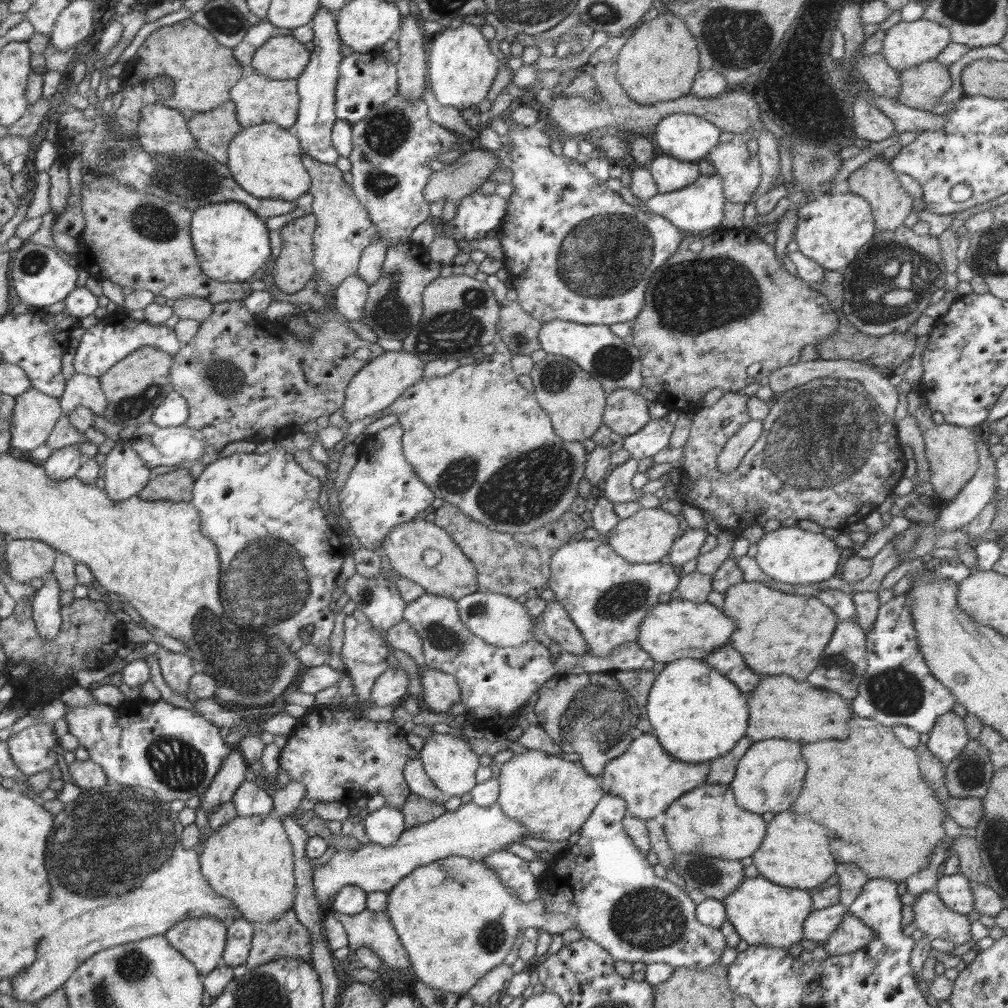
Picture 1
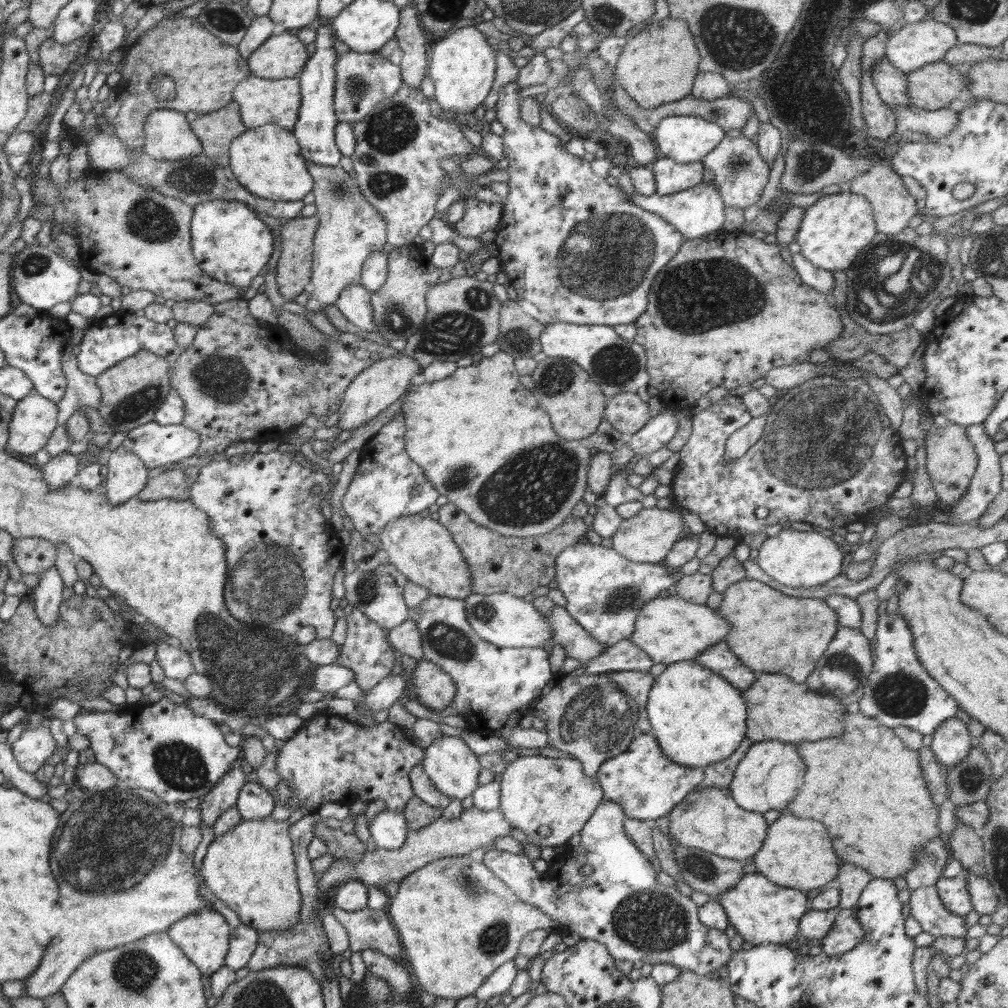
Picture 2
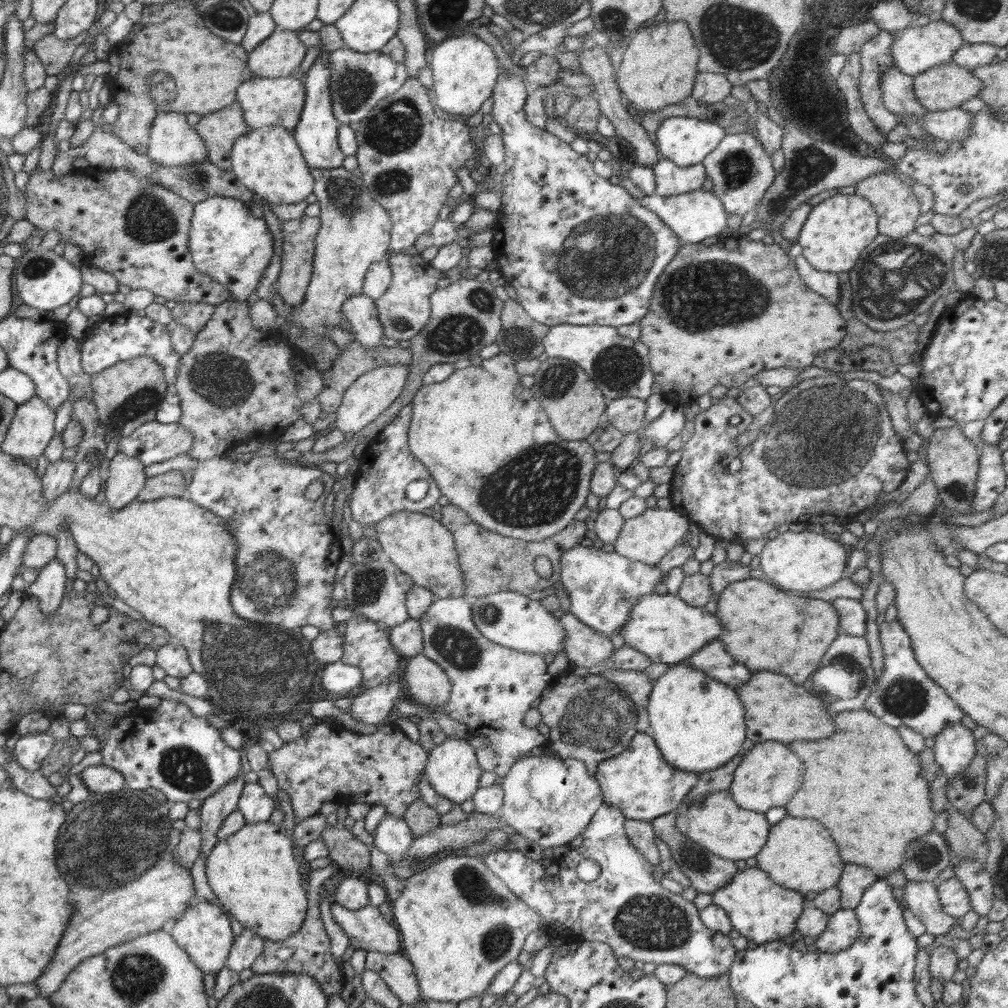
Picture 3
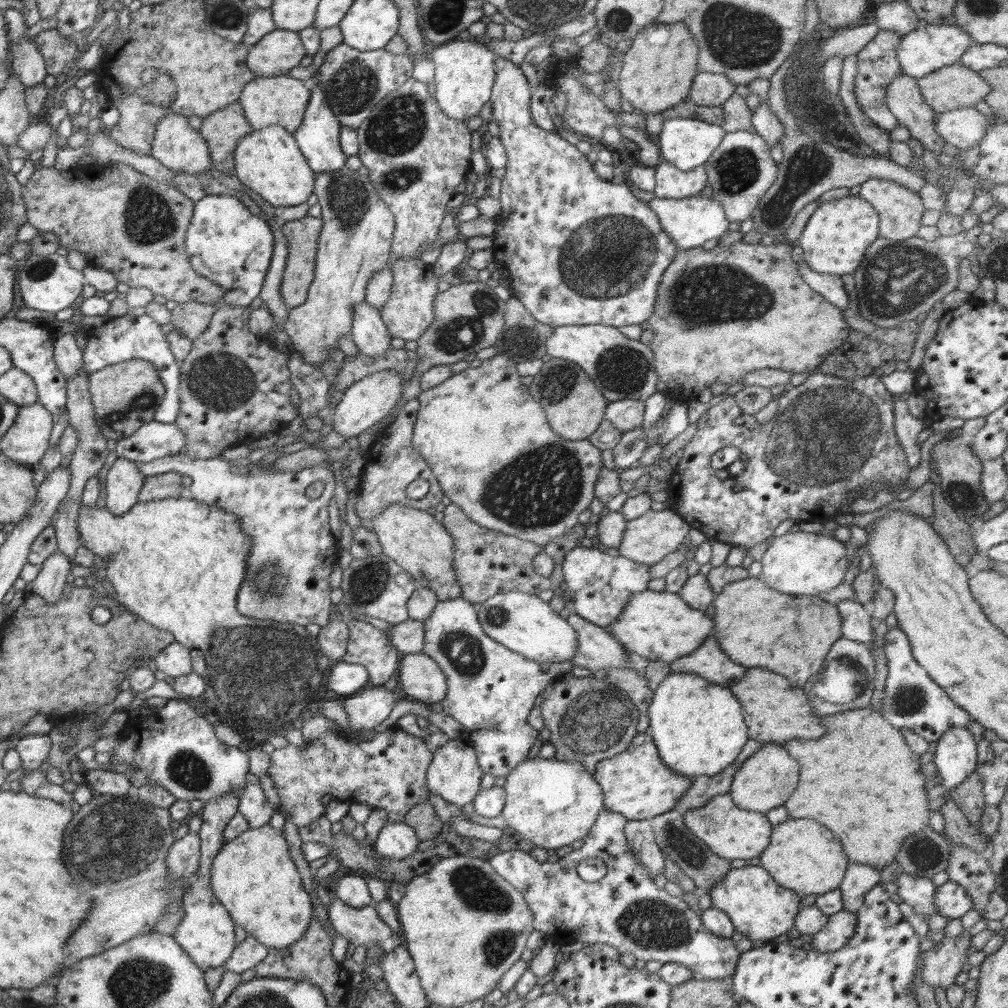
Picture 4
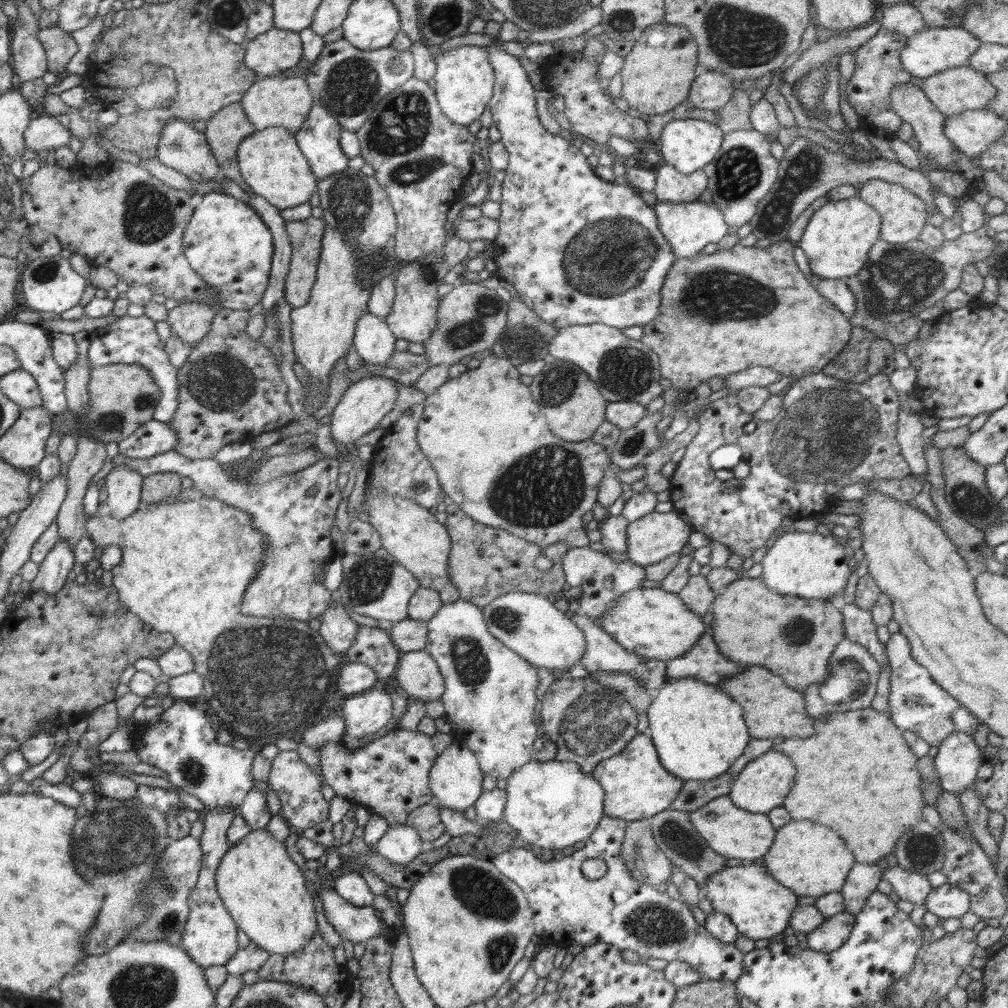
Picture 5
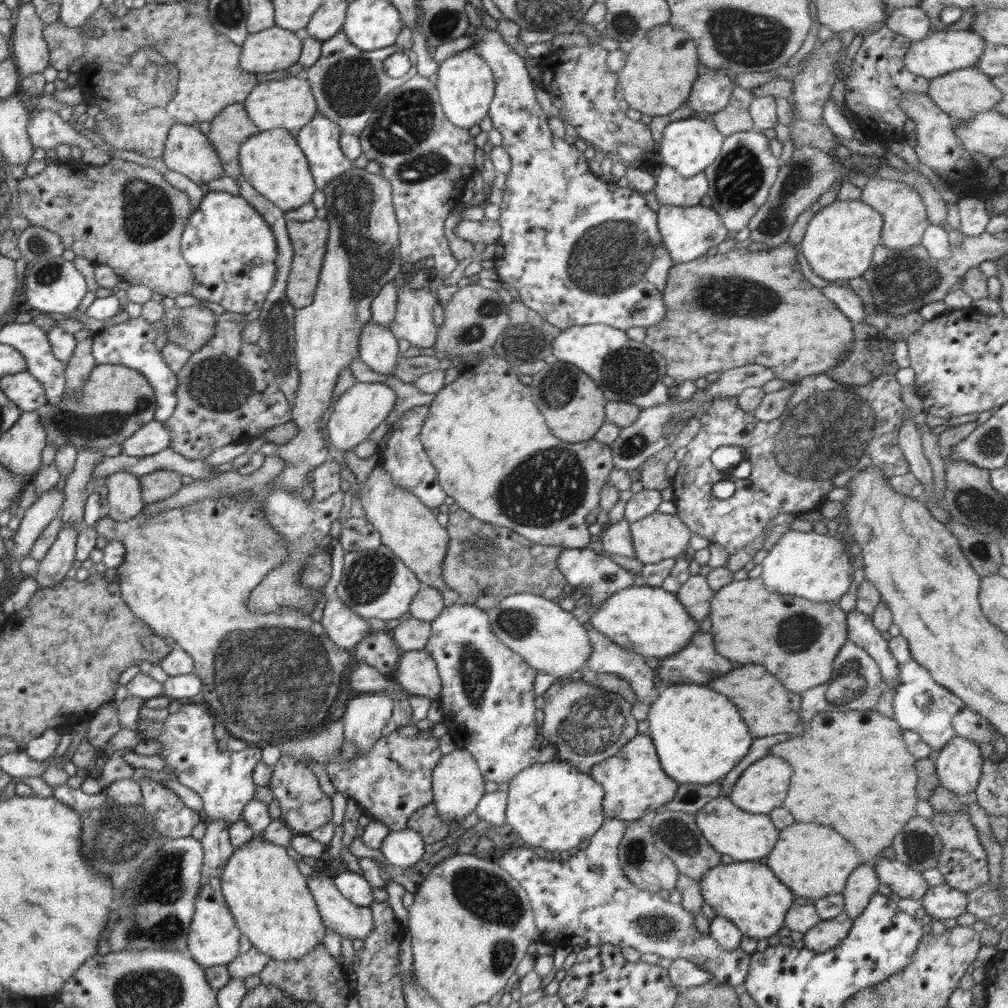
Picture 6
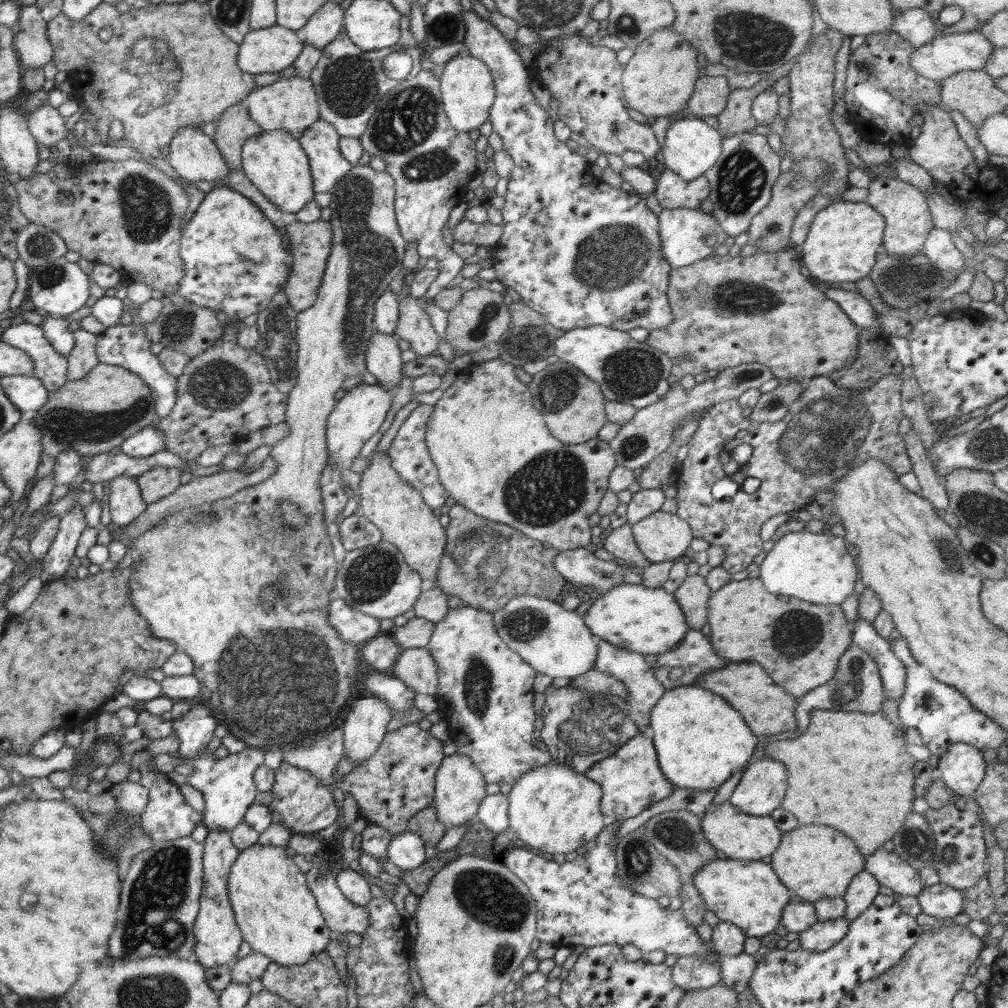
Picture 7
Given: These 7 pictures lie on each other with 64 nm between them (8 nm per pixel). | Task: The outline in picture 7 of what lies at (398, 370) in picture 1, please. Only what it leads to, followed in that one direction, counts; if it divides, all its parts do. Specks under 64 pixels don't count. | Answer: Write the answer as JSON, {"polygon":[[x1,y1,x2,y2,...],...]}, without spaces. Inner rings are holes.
{"polygon":[[361,382,356,387,341,393,334,411,328,416,326,442,330,452,328,466,332,466,338,474,350,471,352,460,360,455,360,449,382,426,391,408,394,393,378,384]]}

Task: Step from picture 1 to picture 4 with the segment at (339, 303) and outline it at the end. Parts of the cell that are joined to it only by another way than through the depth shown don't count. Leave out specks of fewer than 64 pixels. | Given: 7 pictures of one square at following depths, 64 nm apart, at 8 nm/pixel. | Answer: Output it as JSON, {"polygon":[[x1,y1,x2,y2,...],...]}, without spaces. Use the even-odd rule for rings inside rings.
{"polygon":[[366,300,354,306,352,318,352,340,358,347,360,354,368,358,382,356,390,350,390,340,393,338,382,320,380,311,372,308]]}

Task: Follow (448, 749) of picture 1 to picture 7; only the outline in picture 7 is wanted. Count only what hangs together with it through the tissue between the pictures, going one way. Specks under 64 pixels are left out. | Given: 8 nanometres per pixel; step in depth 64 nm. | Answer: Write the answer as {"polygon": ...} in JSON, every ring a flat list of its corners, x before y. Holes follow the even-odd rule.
{"polygon":[[463,755,445,756,436,772,433,807,437,818,448,828,476,821,480,802,486,798,486,782,482,773]]}

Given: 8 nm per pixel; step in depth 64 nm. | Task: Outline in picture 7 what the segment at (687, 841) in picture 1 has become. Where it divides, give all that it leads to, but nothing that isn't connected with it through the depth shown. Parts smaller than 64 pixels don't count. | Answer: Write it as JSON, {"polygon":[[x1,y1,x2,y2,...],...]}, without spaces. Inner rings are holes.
{"polygon":[[729,801,722,804,711,803,704,816,700,817,700,824,704,835,710,844,721,850,730,859,752,859,758,861,764,856,772,856,774,850,780,846,782,831,776,827,776,822,770,815,752,816,738,810]]}

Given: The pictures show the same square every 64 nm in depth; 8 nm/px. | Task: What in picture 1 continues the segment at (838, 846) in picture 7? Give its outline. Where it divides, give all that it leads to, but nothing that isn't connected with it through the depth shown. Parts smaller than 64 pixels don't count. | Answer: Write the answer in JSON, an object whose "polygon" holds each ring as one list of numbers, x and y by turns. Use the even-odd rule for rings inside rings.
{"polygon":[[788,809,776,813,766,824,766,836,760,848,752,854,753,864,760,876,770,879,773,884,808,892,825,883,837,870,838,863,828,844,826,828,822,824]]}

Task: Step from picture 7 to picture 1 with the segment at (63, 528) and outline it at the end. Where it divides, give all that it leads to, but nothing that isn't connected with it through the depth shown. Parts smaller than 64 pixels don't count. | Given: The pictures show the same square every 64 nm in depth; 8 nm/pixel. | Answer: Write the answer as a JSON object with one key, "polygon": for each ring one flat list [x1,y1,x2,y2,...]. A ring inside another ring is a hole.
{"polygon":[[52,574,47,575,44,585,36,590,33,606,33,620,38,633,47,640,53,640,61,628,60,583]]}

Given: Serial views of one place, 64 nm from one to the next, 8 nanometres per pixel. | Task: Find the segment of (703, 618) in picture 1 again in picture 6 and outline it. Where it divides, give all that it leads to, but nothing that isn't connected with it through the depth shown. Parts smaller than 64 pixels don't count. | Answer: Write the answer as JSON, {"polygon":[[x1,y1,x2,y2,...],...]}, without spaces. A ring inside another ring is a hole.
{"polygon":[[632,585,630,588,614,592,586,617,594,631,623,650,636,652,645,658,664,659,683,650,690,636,696,630,700,630,700,625,690,619,675,593,668,592,662,587,648,585]]}

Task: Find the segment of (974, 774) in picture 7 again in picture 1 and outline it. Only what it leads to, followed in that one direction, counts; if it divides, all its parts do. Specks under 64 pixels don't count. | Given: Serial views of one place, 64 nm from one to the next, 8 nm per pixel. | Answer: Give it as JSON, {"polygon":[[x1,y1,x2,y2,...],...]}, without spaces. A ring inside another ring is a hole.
{"polygon":[[956,713,942,714,929,732,927,748,946,764,957,758,968,745,968,733,966,732,964,718]]}

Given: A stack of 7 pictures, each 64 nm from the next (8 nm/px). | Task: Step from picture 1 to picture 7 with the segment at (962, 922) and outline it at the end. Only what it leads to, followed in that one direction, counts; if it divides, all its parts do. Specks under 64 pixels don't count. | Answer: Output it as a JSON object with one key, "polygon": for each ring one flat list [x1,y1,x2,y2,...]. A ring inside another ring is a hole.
{"polygon":[[880,848,865,857,865,870,870,872,880,886,888,887,902,896,918,896,924,885,917,869,893,852]]}

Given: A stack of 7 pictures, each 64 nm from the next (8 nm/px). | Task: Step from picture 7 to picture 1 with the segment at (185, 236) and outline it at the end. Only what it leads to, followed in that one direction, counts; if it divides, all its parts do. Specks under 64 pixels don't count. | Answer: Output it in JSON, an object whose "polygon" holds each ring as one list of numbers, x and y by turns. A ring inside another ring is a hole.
{"polygon":[[243,203,204,204,193,212,191,239,199,268,209,278,226,283,248,283,258,270,264,268,271,255,269,230,265,221,254,215]]}

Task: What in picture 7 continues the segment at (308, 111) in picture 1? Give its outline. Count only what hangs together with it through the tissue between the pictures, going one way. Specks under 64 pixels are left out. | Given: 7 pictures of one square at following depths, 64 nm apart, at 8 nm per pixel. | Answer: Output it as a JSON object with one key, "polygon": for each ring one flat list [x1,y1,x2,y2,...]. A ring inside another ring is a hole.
{"polygon":[[316,120,299,139,308,156,313,177,314,193,330,193,338,183,348,177,353,165,342,157,340,136,330,122]]}

